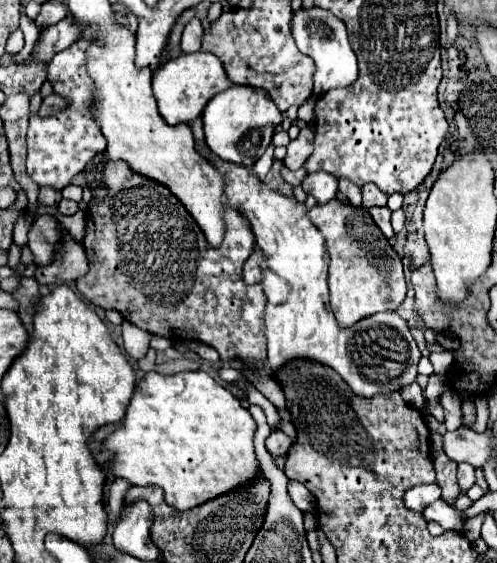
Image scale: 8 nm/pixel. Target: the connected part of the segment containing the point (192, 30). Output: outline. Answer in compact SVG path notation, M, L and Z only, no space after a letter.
M191 19L185 29L183 29L183 37L181 37L181 49L183 53L193 53L201 49L201 37L203 37L203 25L199 19Z

